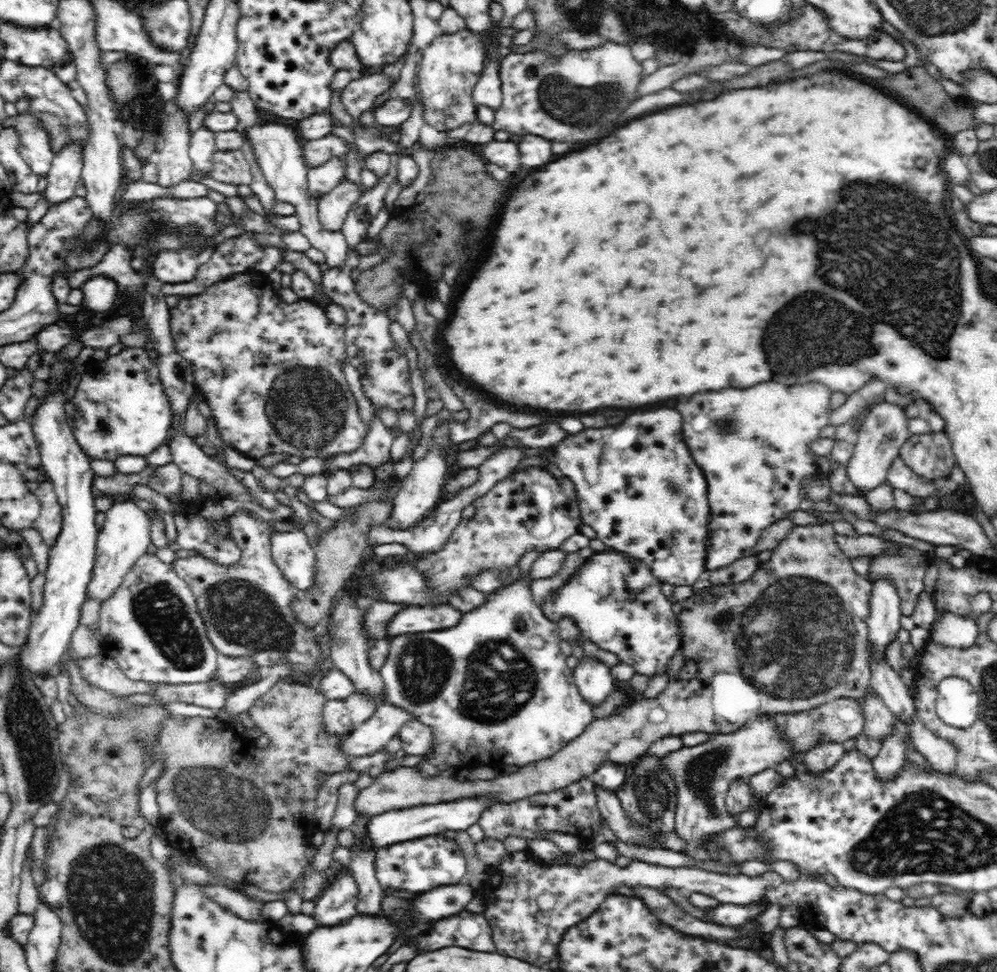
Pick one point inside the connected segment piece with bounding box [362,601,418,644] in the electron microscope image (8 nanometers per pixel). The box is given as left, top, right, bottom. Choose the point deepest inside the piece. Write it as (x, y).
(375, 618)

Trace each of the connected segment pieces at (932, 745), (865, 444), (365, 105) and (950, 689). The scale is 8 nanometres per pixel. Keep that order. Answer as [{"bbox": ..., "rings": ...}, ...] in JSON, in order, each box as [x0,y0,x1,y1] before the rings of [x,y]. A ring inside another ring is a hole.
[{"bbox":[912,716,956,773],"rings":[[[916,716],[912,724],[913,745],[925,756],[929,767],[943,773],[956,773],[956,747],[935,736]]]},{"bbox":[845,402,911,496],"rings":[[[882,402],[882,404],[872,406],[872,410],[869,411],[870,414],[864,416],[864,424],[854,434],[860,438],[853,438],[856,446],[853,446],[852,459],[845,466],[846,475],[854,485],[855,492],[863,494],[863,496],[877,486],[886,483],[888,469],[899,457],[900,447],[911,437],[908,428],[910,418],[900,408],[896,408],[888,402]]]},{"bbox":[340,73,392,121],"rings":[[[364,73],[358,79],[354,78],[340,91],[340,101],[345,110],[356,121],[364,112],[370,111],[374,100],[392,88],[390,78],[382,73],[372,75]]]},{"bbox":[936,677,979,729],"rings":[[[957,677],[944,679],[937,692],[936,710],[943,723],[962,729],[977,724],[979,697],[968,680]]]}]

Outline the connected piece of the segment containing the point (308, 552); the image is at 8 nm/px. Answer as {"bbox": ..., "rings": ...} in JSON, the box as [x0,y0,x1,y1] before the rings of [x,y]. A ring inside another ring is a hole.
{"bbox":[270,530,316,592],"rings":[[[302,530],[290,533],[273,531],[270,536],[270,550],[274,562],[281,568],[288,582],[300,592],[312,588],[316,553]]]}

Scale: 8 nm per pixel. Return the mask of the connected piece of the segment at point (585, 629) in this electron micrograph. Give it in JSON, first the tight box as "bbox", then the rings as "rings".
{"bbox":[541,549,683,677],"rings":[[[607,549],[601,553],[594,553],[561,589],[556,590],[543,602],[541,609],[555,623],[564,616],[574,618],[581,630],[581,636],[594,642],[599,649],[614,652],[620,662],[632,666],[637,674],[652,677],[668,671],[669,661],[677,655],[683,635],[679,616],[672,611],[672,603],[662,594],[660,586],[661,581],[642,561]]]}

